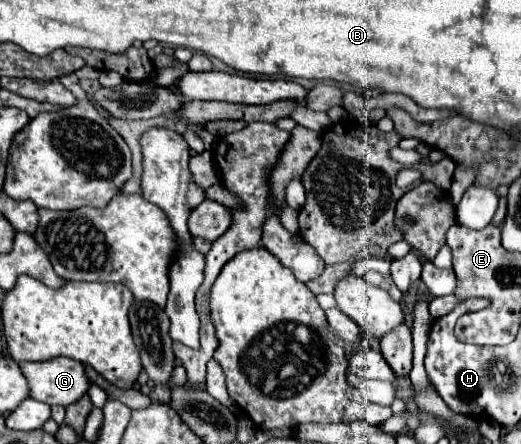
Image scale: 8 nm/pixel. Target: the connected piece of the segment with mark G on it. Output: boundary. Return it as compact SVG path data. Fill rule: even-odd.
M59 357L55 361L23 363L21 369L29 381L31 397L47 405L69 407L91 387L91 381L85 375L85 365L73 359Z

